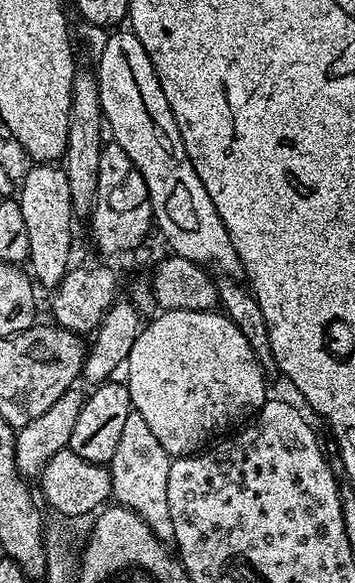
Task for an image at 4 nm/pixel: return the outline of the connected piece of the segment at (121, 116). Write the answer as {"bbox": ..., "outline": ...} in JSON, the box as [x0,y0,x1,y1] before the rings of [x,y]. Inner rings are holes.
{"bbox":[94,30,244,278],"outline":[[[130,30],[113,31],[108,38],[108,48],[102,50],[100,59],[94,68],[96,88],[100,92],[100,111],[102,119],[110,122],[114,130],[114,143],[122,146],[142,174],[146,182],[148,197],[152,203],[152,218],[155,227],[160,228],[164,240],[175,255],[199,264],[213,273],[221,272],[224,278],[244,276],[244,264],[238,258],[238,250],[226,234],[206,186],[192,165],[192,159],[182,146],[174,114],[162,94],[158,74],[138,38]]]}

